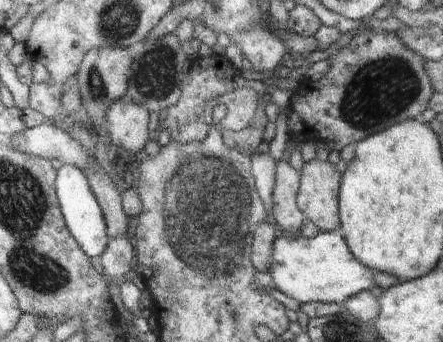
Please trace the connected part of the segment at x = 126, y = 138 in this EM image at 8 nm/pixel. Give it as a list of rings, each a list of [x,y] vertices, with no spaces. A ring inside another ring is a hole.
[[[125,97],[109,101],[105,113],[105,136],[115,144],[134,153],[148,143],[148,111],[144,105],[132,103]]]

